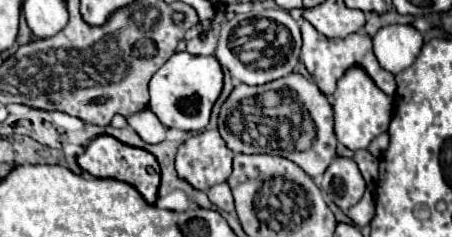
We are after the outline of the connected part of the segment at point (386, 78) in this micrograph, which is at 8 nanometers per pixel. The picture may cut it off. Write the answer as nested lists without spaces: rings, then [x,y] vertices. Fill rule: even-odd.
[[[306,20],[300,22],[300,32],[302,32],[302,62],[306,64],[308,72],[314,76],[316,84],[320,84],[320,90],[326,96],[330,96],[336,90],[338,78],[354,64],[362,66],[382,92],[386,92],[388,96],[394,96],[394,92],[396,92],[394,76],[378,64],[374,50],[372,50],[372,38],[368,34],[350,34],[346,38],[326,38]]]

